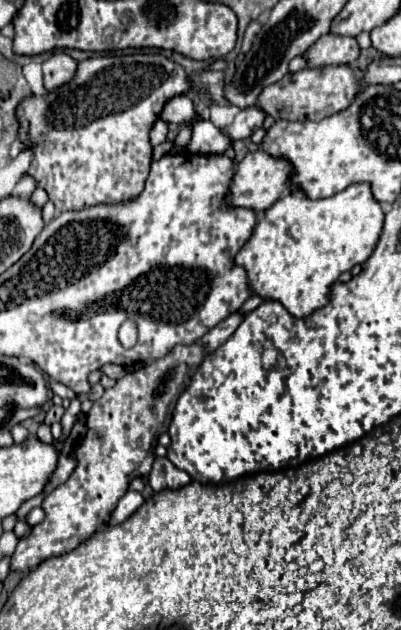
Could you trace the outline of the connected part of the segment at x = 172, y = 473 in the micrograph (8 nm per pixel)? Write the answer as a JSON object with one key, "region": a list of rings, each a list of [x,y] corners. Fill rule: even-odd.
{"region":[[[156,458],[148,482],[158,492],[158,490],[166,490],[166,488],[182,488],[190,480],[192,478],[188,476],[188,472],[176,468],[168,458]]]}

